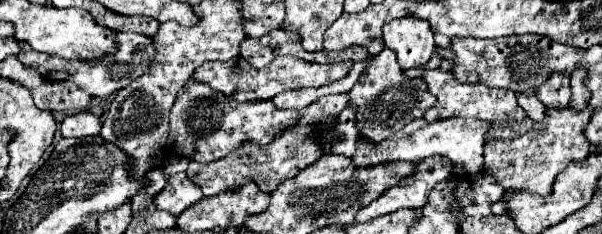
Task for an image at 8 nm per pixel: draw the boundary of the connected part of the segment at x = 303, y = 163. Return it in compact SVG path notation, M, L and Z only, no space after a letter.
M348 93L320 97L318 101L314 101L312 105L302 109L302 117L300 117L302 123L284 131L280 137L274 139L272 145L268 145L268 147L244 145L244 147L232 151L228 157L222 157L220 161L212 161L208 165L190 161L186 175L202 189L202 193L206 197L212 197L212 195L218 195L224 191L234 191L244 181L252 181L252 183L264 185L268 189L274 189L274 187L278 189L278 185L282 181L296 177L302 169L316 163L324 155L324 149L320 149L320 141L316 141L316 137L310 135L312 125L316 125L316 121L328 121L328 117L338 117L340 111L346 107L346 103L348 103Z

